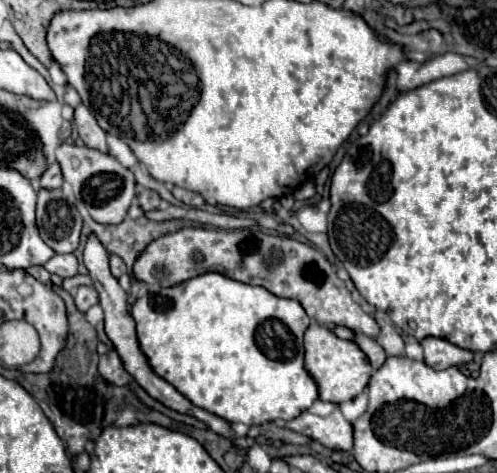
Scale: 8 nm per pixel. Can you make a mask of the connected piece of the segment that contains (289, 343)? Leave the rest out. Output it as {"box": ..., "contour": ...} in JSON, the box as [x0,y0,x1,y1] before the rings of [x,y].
{"box":[131,273,319,427],"contour":[[[205,273],[137,299],[131,315],[137,323],[137,339],[153,371],[173,383],[193,405],[229,423],[241,421],[253,427],[277,419],[289,421],[307,411],[319,397],[317,383],[303,363],[303,333],[309,327],[309,317],[295,299],[275,297],[263,287],[247,285],[221,273]]]}

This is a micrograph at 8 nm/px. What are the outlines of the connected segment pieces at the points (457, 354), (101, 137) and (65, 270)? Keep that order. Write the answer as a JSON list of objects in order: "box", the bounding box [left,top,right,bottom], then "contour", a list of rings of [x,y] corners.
[{"box":[421,337,477,369],"contour":[[[425,337],[421,341],[423,349],[425,349],[425,363],[429,363],[429,367],[433,369],[447,369],[447,367],[457,367],[463,363],[471,363],[477,359],[477,353],[469,351],[469,349],[461,349],[453,343],[449,343],[447,339],[439,339],[439,337]]]},{"box":[73,103,105,151],"contour":[[[79,103],[79,105],[75,107],[73,125],[77,127],[77,133],[79,133],[79,137],[85,141],[87,147],[105,151],[105,131],[99,127],[97,119],[93,117],[93,113],[91,113],[83,103]]]},{"box":[43,253,77,279],"contour":[[[73,253],[67,255],[53,255],[45,265],[43,265],[49,273],[57,273],[63,279],[65,277],[73,277],[77,275],[77,257]]]}]

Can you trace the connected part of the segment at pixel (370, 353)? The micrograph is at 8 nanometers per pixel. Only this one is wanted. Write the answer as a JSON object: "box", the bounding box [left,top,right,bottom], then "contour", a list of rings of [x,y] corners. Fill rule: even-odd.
{"box":[353,333,387,369],"contour":[[[355,333],[355,339],[353,339],[353,341],[355,341],[355,343],[361,347],[361,351],[369,357],[369,361],[371,361],[371,365],[373,365],[375,369],[379,369],[379,367],[385,363],[387,355],[385,355],[383,347],[377,345],[375,339],[371,339],[371,337],[363,335],[363,333]]]}

